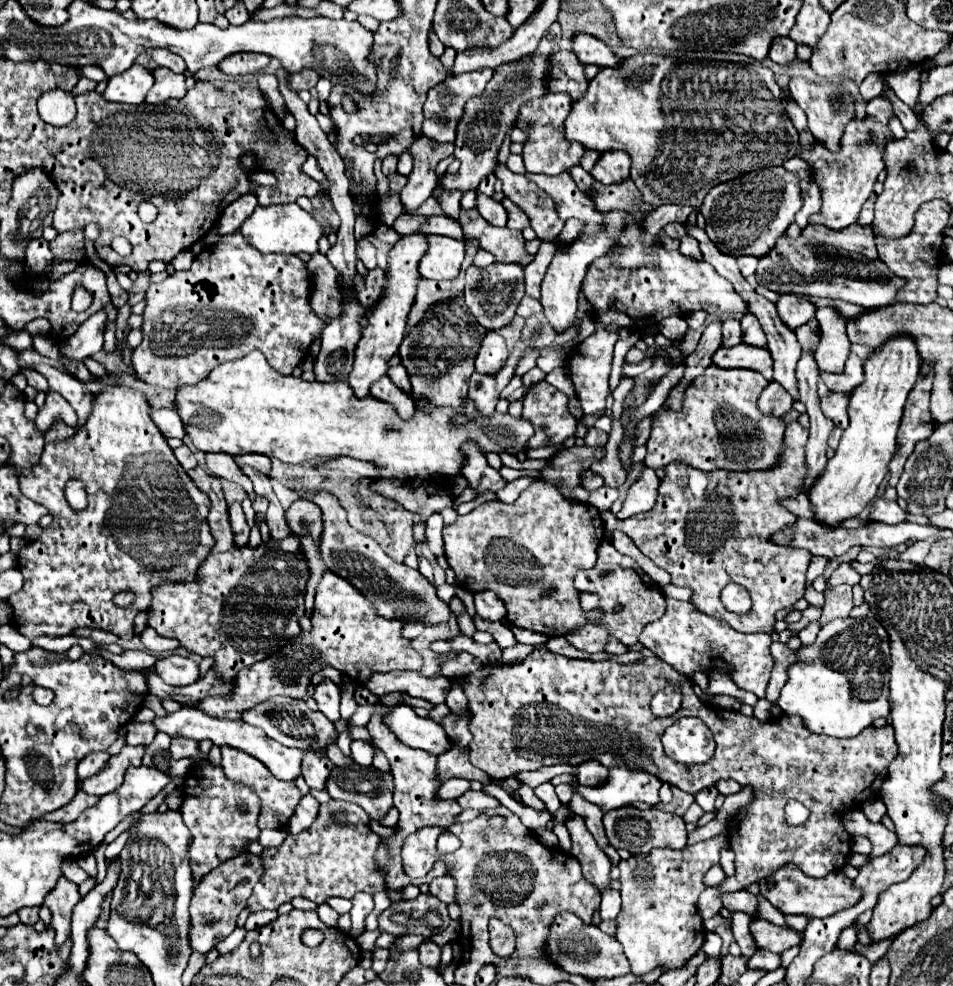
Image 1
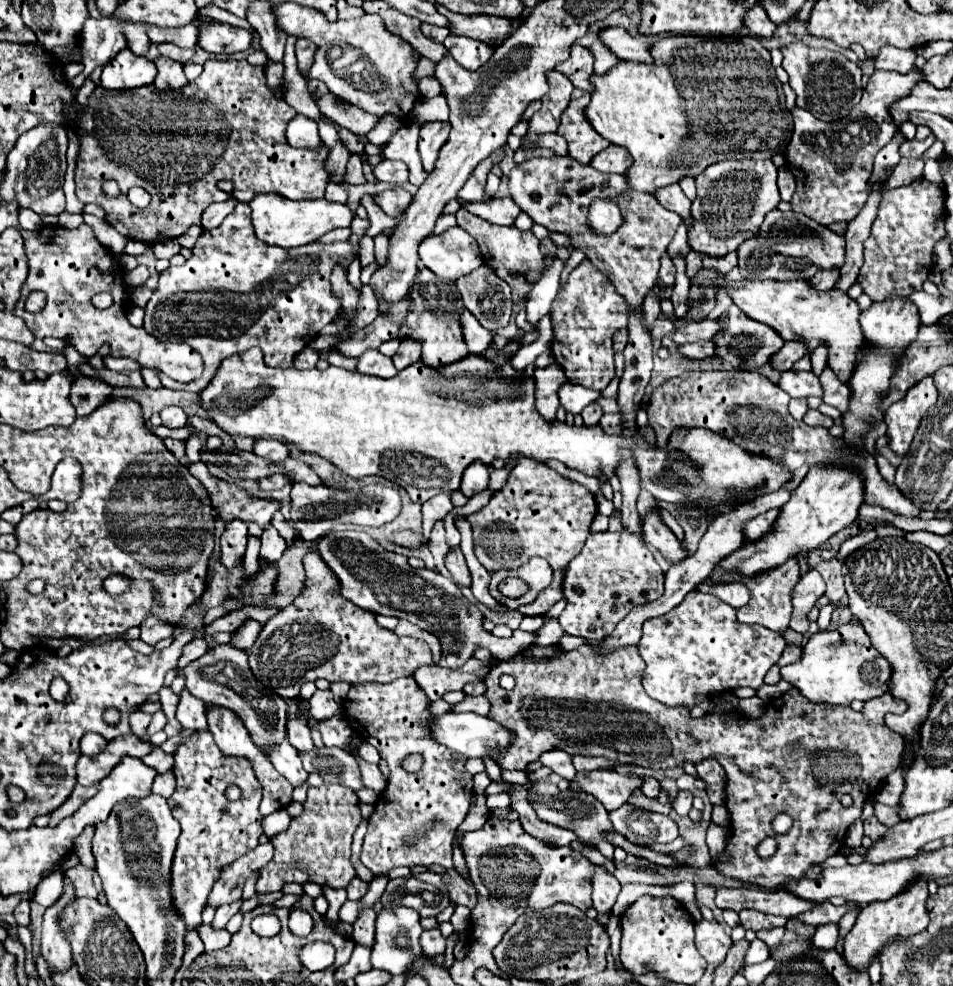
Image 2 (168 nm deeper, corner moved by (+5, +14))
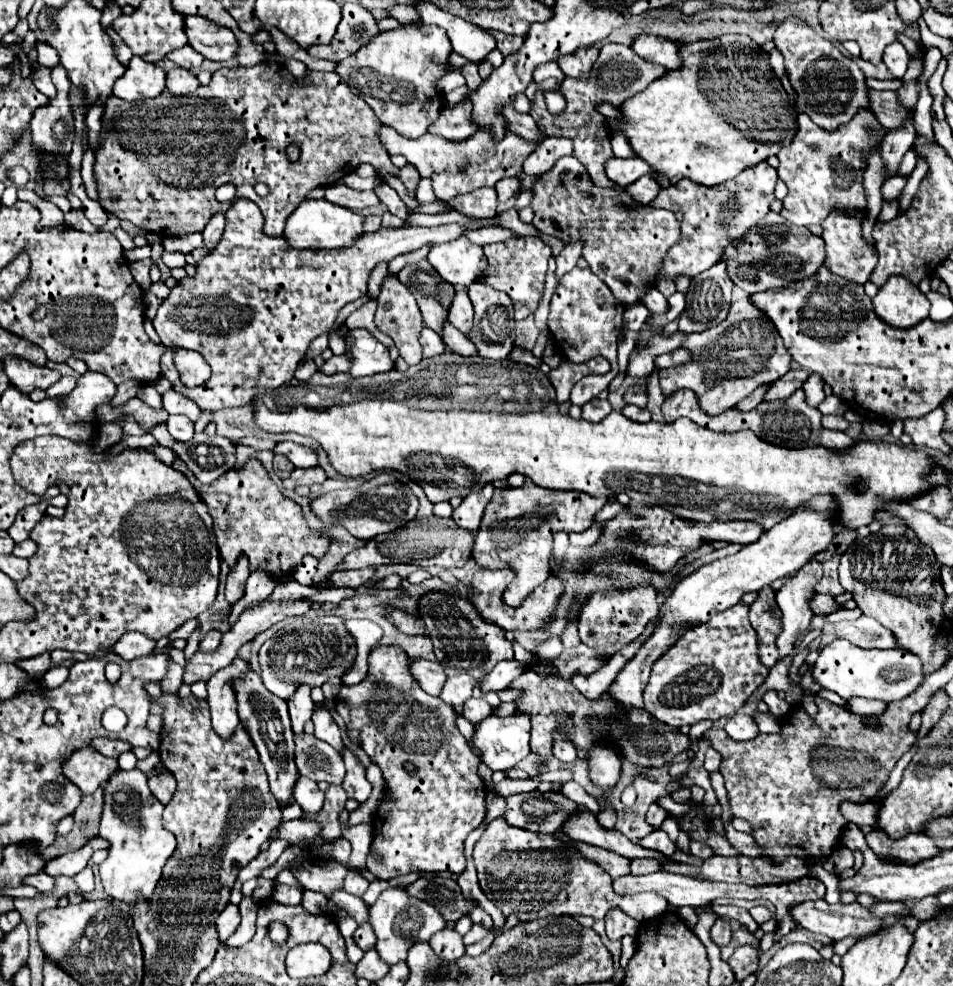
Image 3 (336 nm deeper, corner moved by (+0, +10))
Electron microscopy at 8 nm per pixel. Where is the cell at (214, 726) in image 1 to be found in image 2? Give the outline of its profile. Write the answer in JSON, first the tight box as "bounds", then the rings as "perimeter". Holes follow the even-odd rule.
{"bounds":[264,738,308,786],"perimeter":[[[284,738],[280,744],[268,744],[264,746],[266,756],[270,758],[274,768],[292,784],[298,786],[302,782],[306,782],[308,772],[302,766],[301,758],[297,750],[288,742],[288,738]]]}

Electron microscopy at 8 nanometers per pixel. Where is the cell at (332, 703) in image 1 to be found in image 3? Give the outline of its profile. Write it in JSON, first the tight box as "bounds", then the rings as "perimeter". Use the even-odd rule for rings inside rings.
{"bounds":[313,706,343,754],"perimeter":[[[319,706],[313,714],[313,724],[315,724],[315,736],[327,744],[331,744],[337,754],[343,754],[343,740],[341,740],[341,732],[339,732],[339,726],[335,724],[335,720],[331,718],[331,714]]]}

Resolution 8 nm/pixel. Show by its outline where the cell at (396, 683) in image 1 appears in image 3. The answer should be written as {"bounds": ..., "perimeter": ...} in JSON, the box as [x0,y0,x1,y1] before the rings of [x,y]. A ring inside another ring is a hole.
{"bounds":[441,674,477,706],"perimeter":[[[469,674],[453,676],[445,682],[445,686],[441,690],[441,700],[445,700],[451,706],[459,706],[459,704],[463,704],[465,700],[471,698],[475,684],[477,684],[477,680],[471,678]]]}

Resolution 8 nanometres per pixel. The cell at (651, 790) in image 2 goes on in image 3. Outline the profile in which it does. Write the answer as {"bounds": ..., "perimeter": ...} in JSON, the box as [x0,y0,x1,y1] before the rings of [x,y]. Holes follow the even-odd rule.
{"bounds":[645,804,665,830],"perimeter":[[[651,804],[649,810],[647,810],[647,814],[645,814],[645,822],[647,822],[651,828],[659,830],[661,824],[663,824],[663,820],[665,820],[665,810],[663,810],[659,804]]]}

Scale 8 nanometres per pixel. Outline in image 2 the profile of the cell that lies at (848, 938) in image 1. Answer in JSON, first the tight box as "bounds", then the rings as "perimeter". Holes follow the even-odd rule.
{"bounds":[812,924,838,948],"perimeter":[[[824,924],[816,928],[812,944],[818,948],[834,948],[838,936],[838,924]]]}

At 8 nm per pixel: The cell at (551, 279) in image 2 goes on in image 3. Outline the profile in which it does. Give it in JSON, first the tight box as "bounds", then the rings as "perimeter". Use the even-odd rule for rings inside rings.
{"bounds":[557,240,583,278],"perimeter":[[[583,240],[569,242],[563,248],[563,252],[557,256],[557,278],[561,278],[563,274],[567,274],[571,268],[575,268],[577,260],[581,258],[581,250],[583,250]]]}

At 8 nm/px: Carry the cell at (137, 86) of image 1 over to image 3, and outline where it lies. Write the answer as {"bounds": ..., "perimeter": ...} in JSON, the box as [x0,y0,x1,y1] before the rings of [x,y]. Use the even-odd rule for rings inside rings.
{"bounds":[113,56,165,102],"perimeter":[[[133,56],[123,78],[115,82],[113,94],[127,102],[157,98],[165,90],[165,72],[151,62]]]}

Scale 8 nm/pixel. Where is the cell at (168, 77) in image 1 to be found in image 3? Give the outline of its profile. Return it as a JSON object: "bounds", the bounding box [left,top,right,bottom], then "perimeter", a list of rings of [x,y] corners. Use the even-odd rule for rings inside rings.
{"bounds":[167,68,199,96],"perimeter":[[[173,68],[167,72],[167,90],[175,96],[185,96],[185,94],[191,94],[199,88],[199,80],[193,72],[189,70],[179,70],[179,68]]]}

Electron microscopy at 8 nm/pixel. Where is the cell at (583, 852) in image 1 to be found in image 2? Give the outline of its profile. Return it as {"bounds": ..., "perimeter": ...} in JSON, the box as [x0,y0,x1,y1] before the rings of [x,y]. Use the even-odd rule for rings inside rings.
{"bounds":[592,864,620,912],"perimeter":[[[594,864],[594,878],[592,878],[592,900],[594,900],[594,908],[598,912],[610,912],[616,896],[620,892],[620,882],[614,878],[614,874],[610,874],[604,866]]]}

